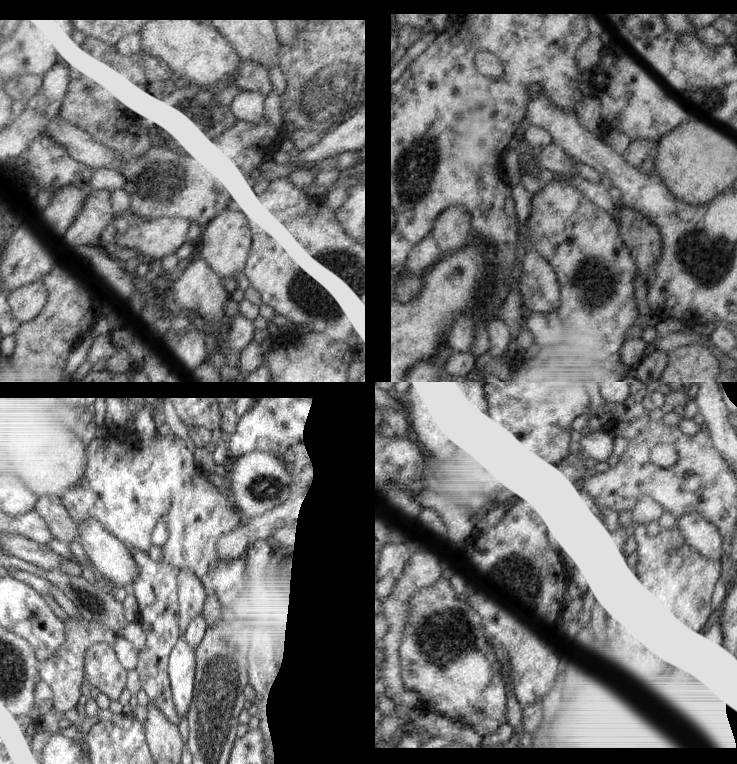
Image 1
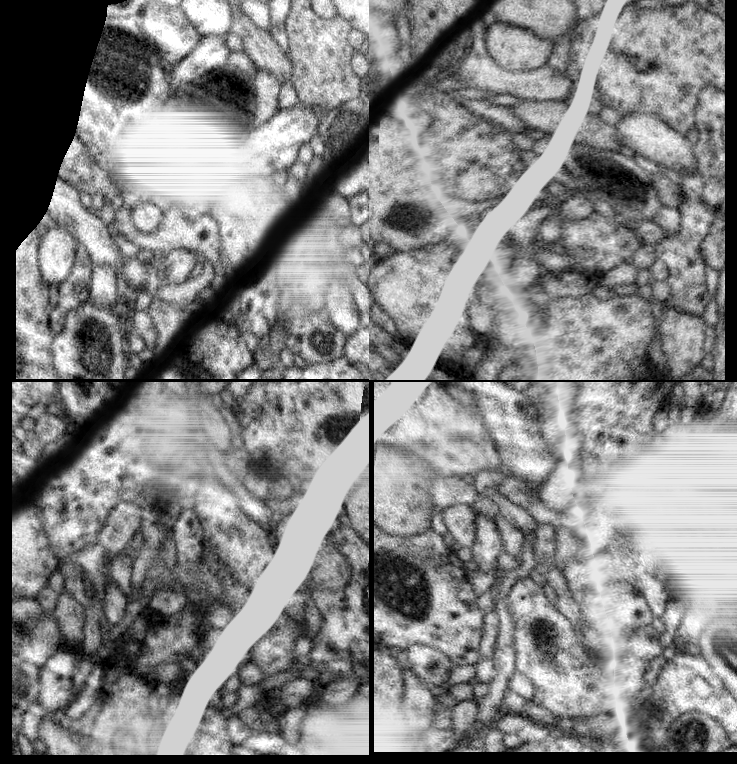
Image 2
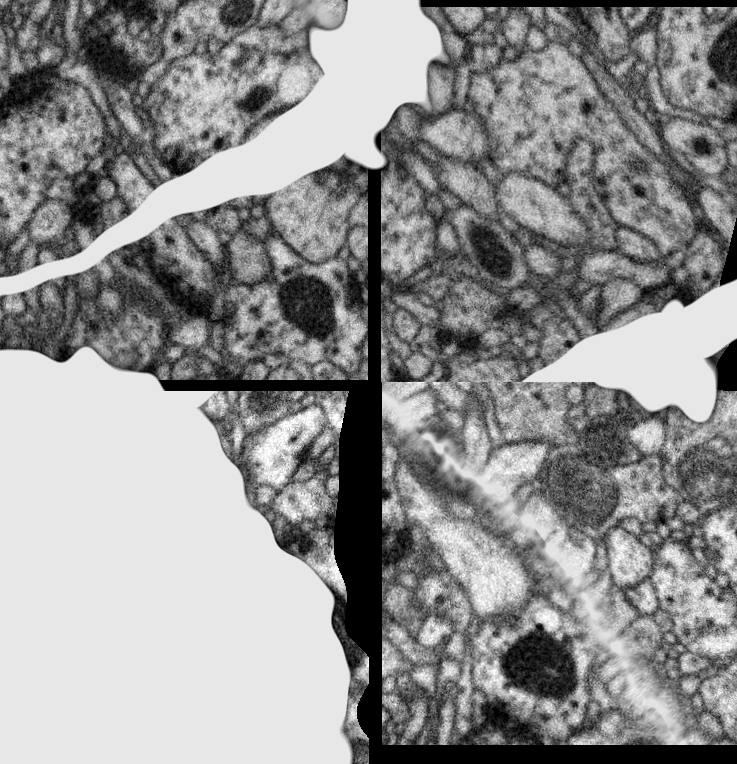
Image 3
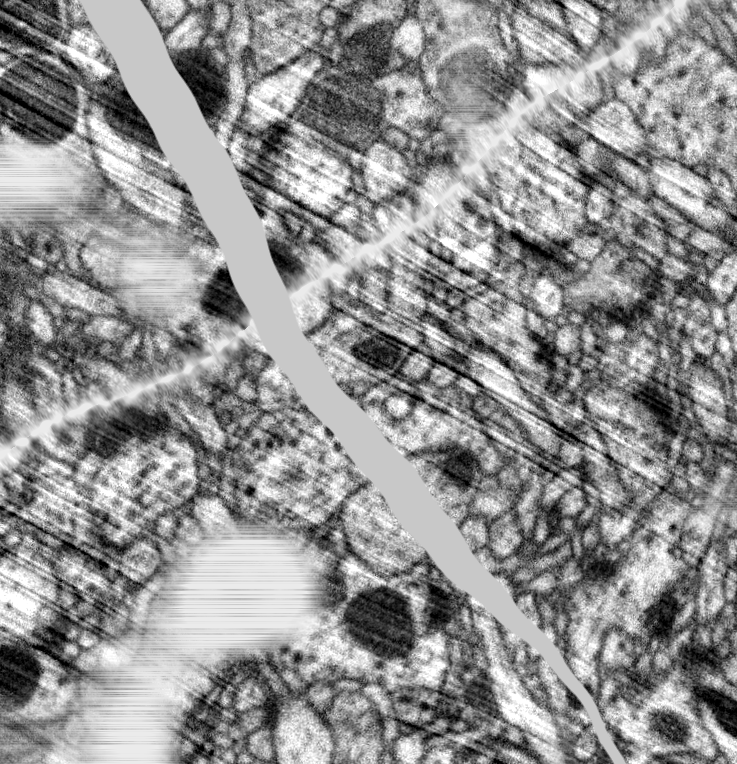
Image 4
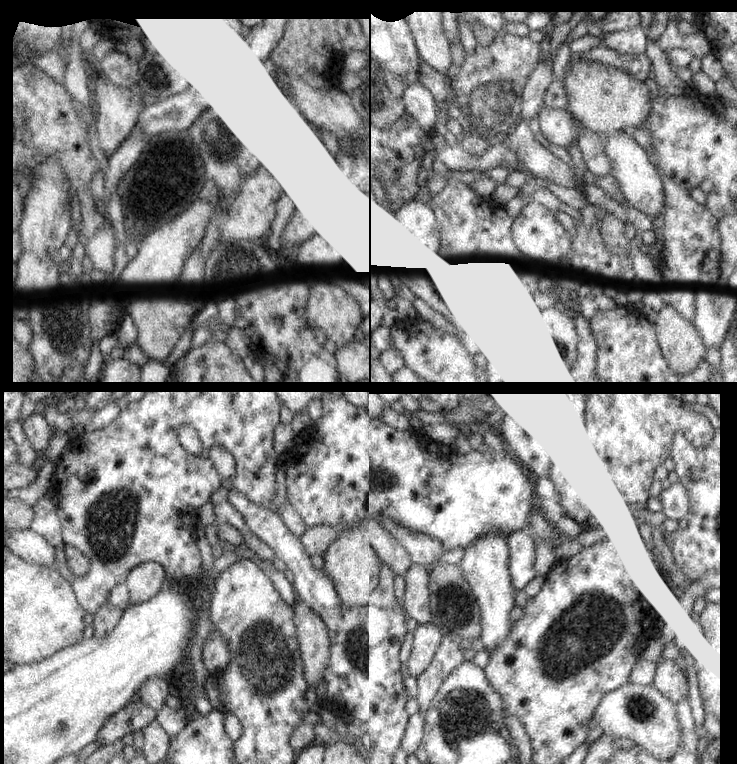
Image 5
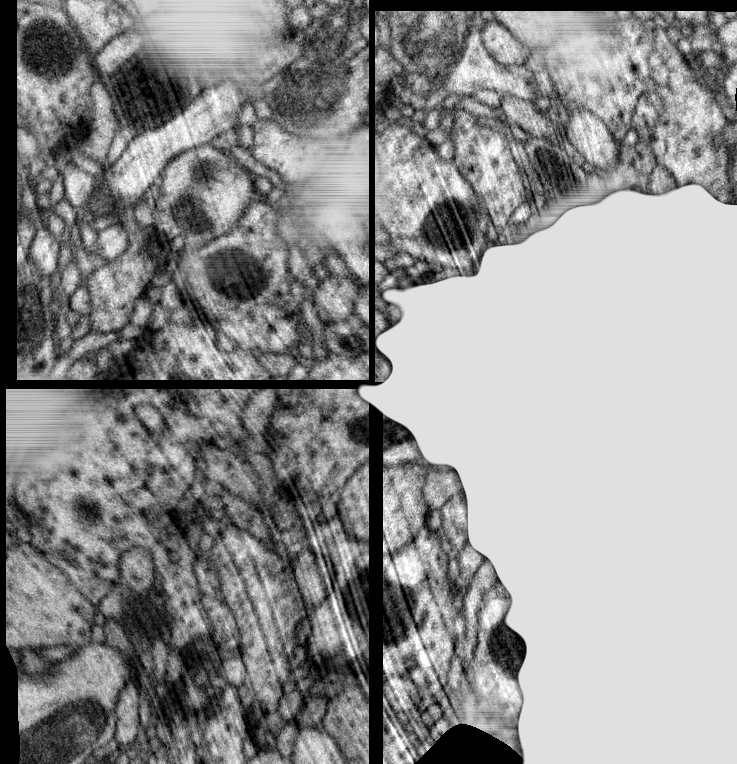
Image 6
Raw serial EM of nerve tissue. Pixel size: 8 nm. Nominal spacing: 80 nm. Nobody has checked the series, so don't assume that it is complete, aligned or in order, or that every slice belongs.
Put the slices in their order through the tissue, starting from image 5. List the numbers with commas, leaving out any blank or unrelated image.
5, 1, 6, 2, 3, 4

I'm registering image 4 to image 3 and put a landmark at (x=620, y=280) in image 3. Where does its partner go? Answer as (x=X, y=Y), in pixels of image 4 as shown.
(x=735, y=251)

